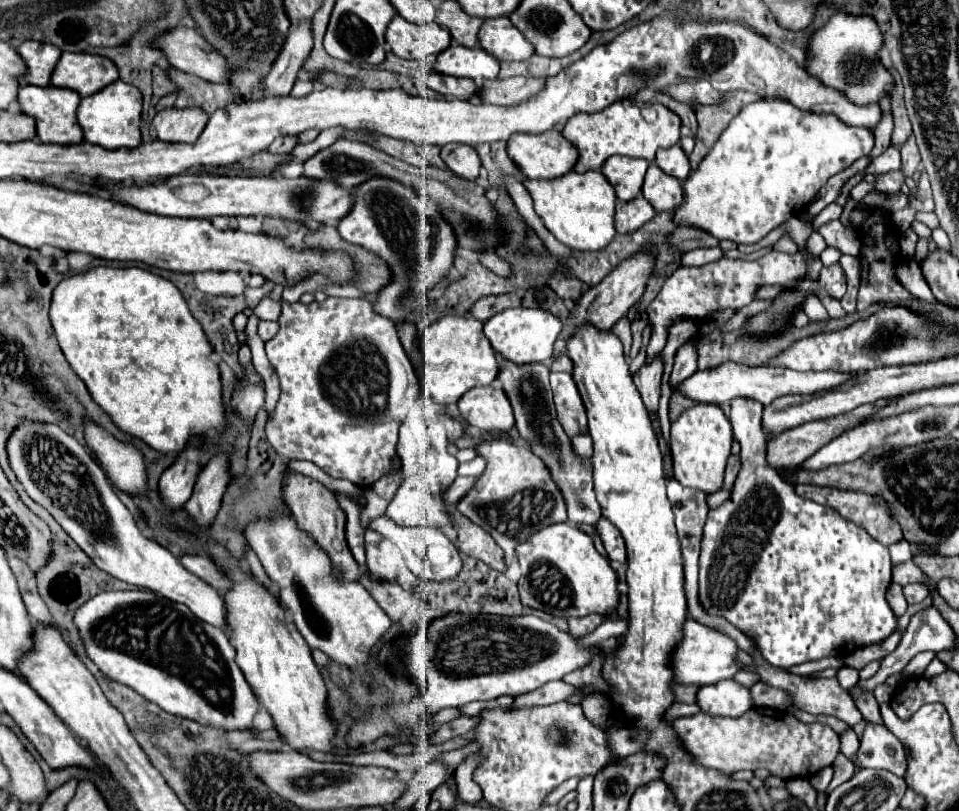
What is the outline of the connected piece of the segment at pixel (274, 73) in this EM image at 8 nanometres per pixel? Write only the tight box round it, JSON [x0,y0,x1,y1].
[265,19,313,95]

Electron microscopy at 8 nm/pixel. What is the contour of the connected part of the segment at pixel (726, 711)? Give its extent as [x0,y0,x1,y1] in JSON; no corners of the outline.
[697,681,755,717]

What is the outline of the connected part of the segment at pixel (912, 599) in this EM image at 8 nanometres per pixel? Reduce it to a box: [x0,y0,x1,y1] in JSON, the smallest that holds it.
[903,583,929,605]

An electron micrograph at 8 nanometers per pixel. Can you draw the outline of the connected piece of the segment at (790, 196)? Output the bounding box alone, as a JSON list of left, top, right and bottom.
[673,101,873,243]

